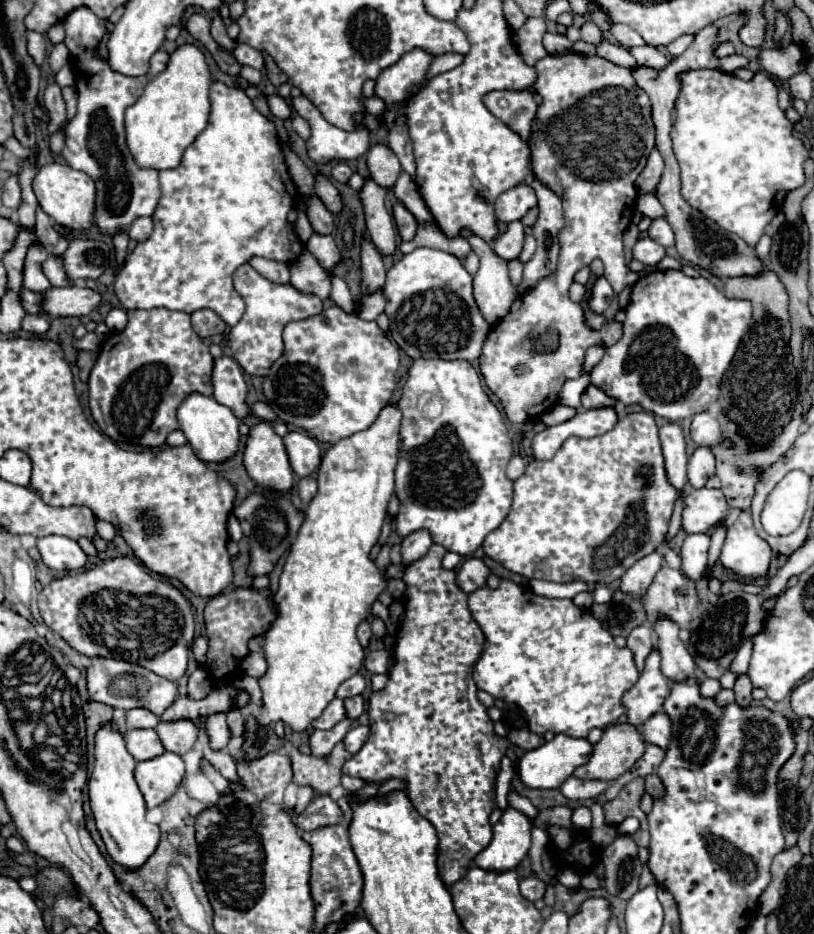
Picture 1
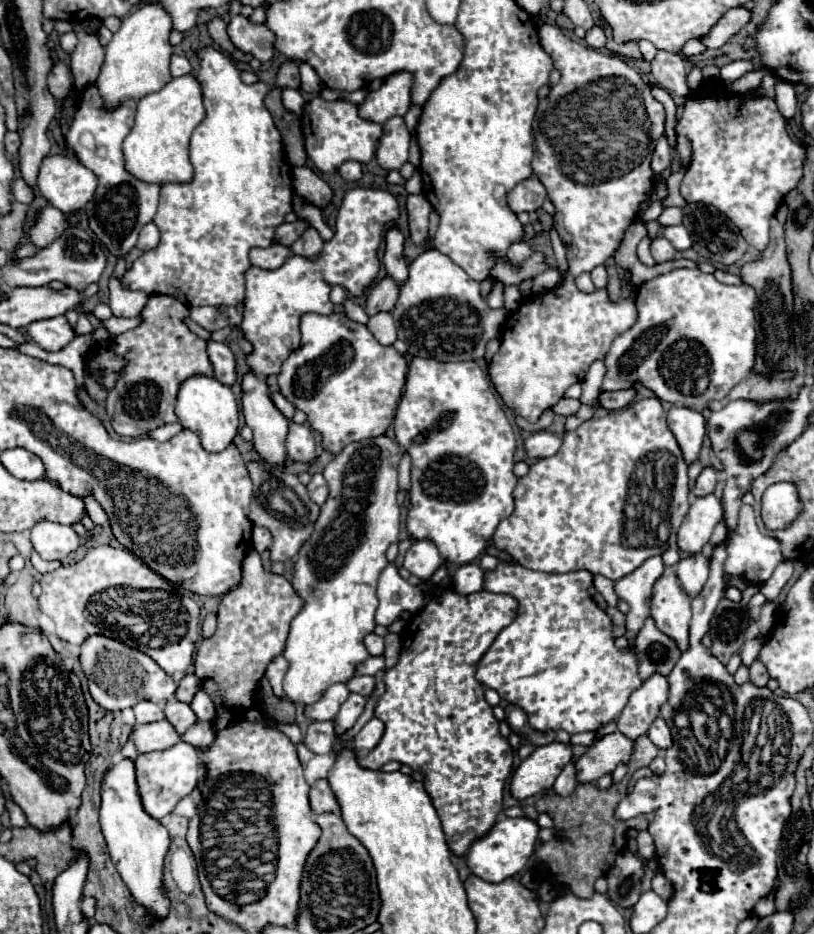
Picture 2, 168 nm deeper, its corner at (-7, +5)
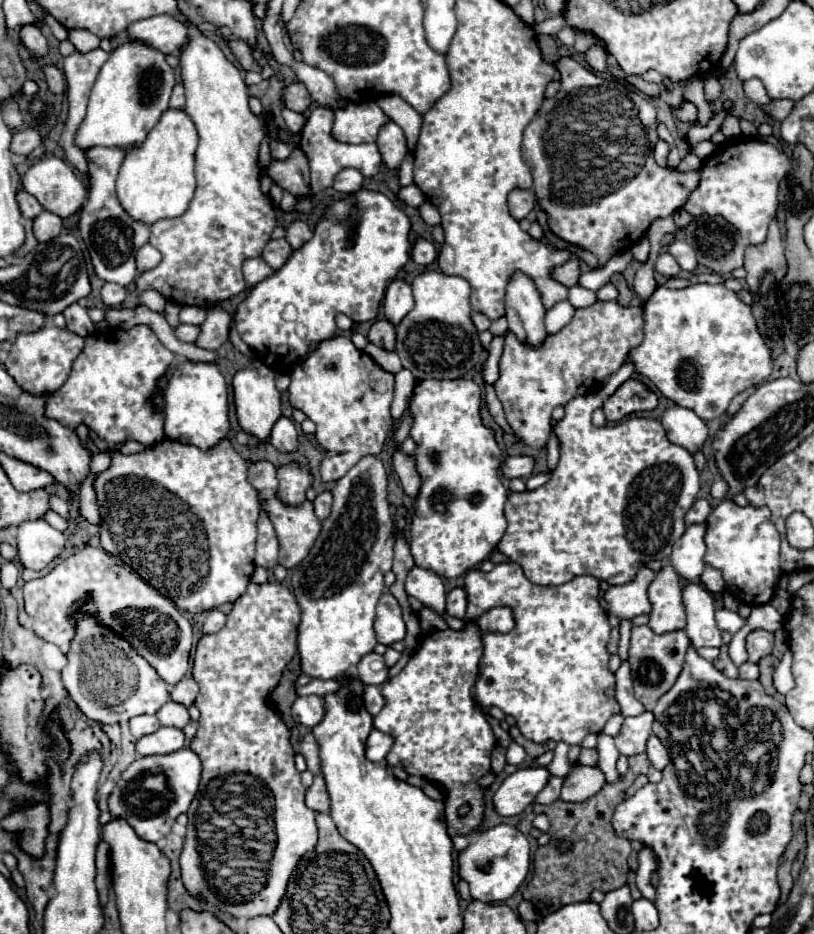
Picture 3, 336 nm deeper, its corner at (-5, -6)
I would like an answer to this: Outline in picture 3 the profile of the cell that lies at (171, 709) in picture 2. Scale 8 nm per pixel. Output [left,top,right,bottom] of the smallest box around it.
[156,701,190,729]

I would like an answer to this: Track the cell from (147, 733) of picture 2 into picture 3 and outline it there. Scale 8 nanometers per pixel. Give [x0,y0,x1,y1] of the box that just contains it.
[136,727,184,755]

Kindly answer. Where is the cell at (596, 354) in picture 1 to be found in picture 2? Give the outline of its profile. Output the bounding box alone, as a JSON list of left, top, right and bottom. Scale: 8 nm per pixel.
[580,360,606,404]

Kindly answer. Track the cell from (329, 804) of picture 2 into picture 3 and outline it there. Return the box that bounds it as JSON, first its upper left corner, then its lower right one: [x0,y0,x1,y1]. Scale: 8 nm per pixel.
[306,775,330,813]

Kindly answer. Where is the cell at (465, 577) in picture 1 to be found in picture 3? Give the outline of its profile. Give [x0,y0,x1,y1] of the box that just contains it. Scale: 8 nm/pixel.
[446,587,468,619]

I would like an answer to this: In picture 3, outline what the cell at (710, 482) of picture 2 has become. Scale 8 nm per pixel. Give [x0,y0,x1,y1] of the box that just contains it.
[686,499,710,525]

